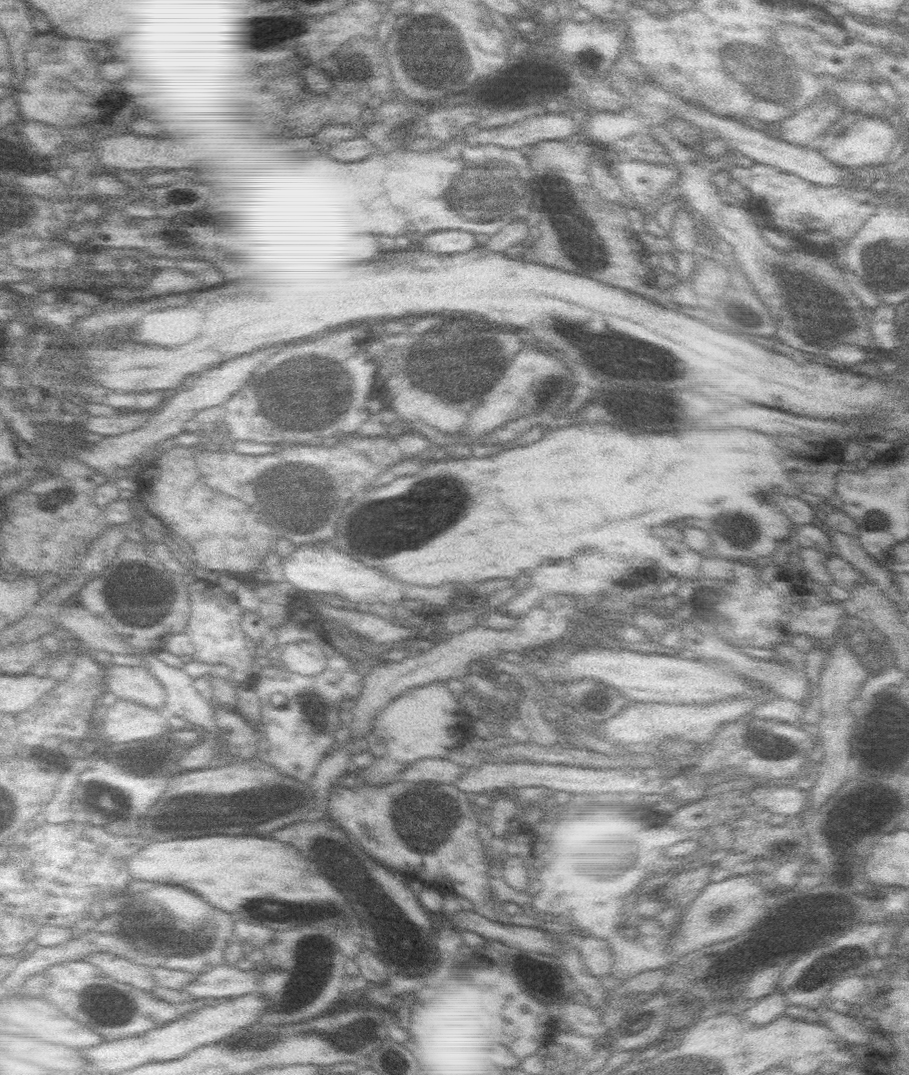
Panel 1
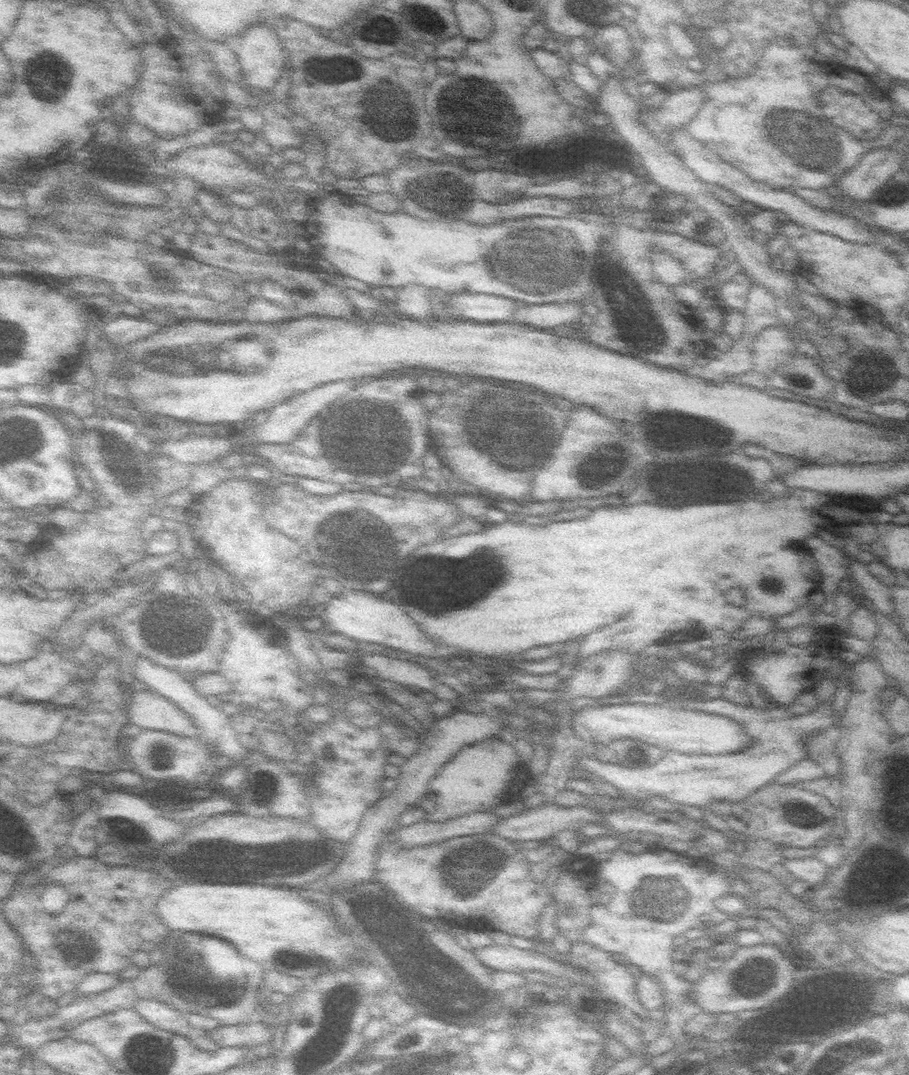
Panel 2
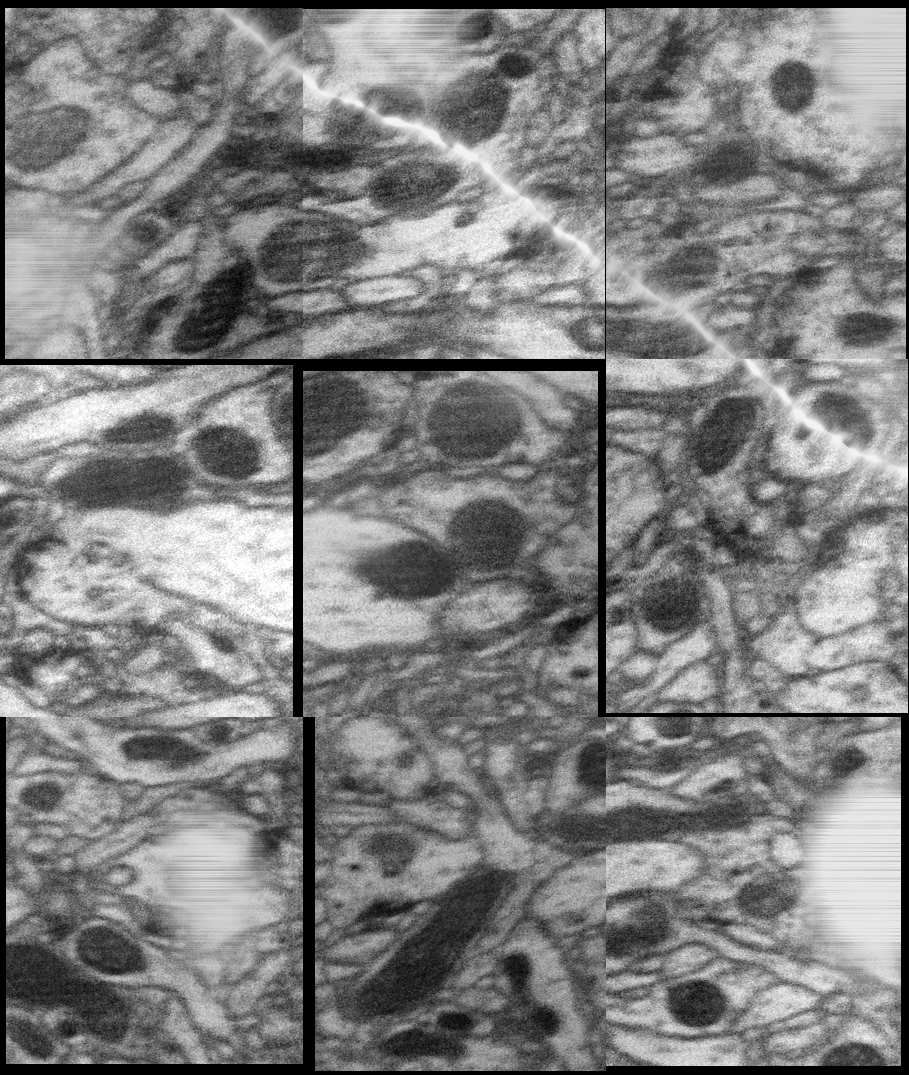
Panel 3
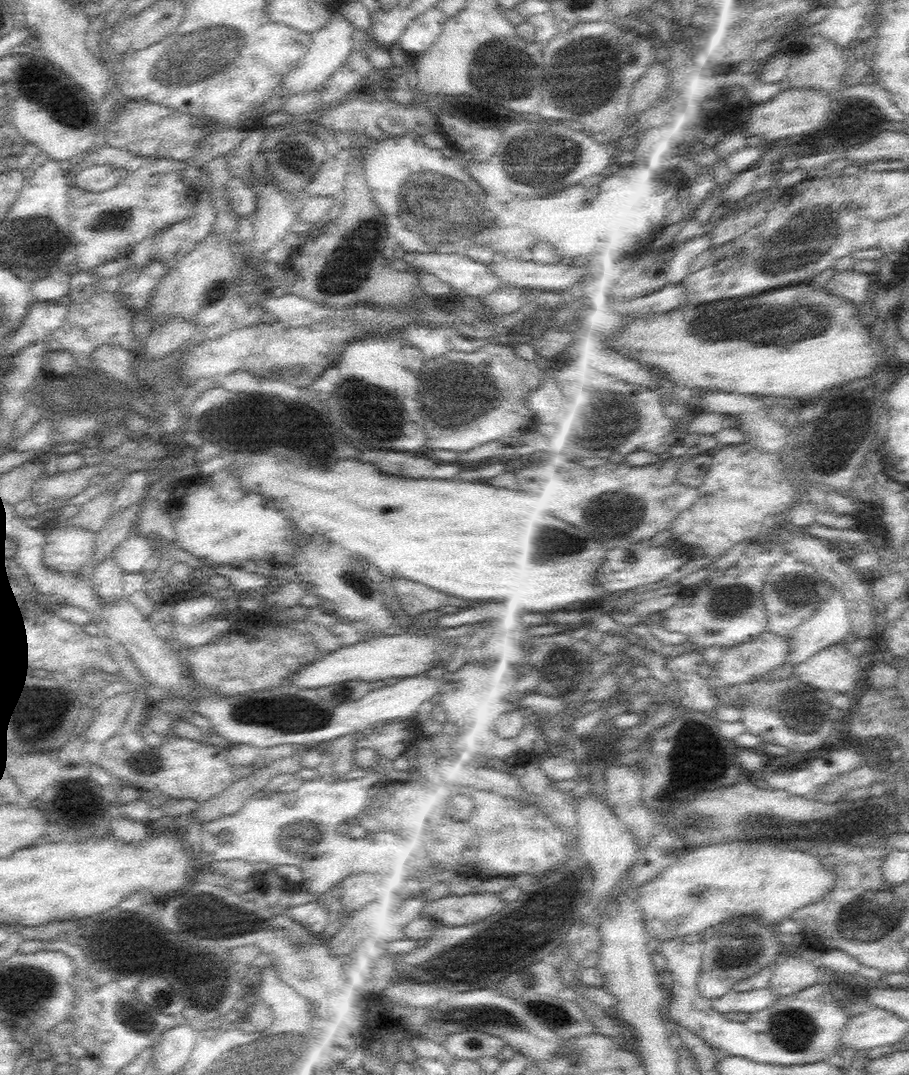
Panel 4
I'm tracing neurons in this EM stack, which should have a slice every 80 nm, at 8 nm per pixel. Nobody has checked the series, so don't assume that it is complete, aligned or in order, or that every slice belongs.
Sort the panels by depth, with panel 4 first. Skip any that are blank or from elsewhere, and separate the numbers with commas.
4, 3, 2, 1

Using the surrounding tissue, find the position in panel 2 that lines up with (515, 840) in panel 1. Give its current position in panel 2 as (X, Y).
(572, 879)

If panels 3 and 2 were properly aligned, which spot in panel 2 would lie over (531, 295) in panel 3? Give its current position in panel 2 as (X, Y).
(315, 314)

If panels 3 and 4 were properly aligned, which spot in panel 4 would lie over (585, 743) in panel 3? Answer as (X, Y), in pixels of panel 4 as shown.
(689, 722)

